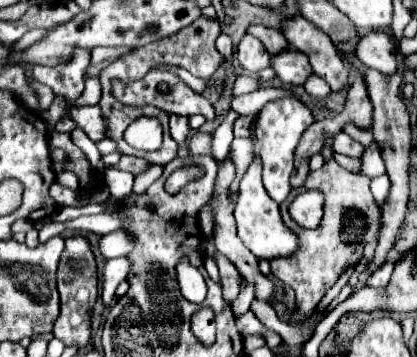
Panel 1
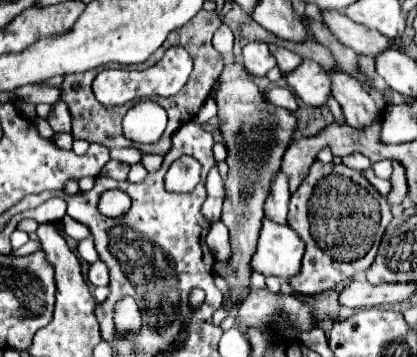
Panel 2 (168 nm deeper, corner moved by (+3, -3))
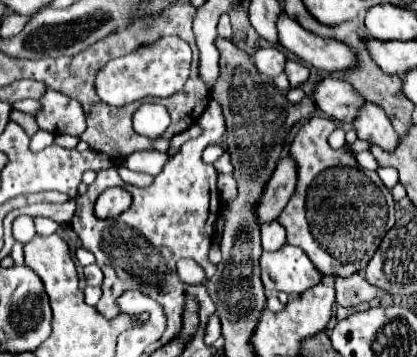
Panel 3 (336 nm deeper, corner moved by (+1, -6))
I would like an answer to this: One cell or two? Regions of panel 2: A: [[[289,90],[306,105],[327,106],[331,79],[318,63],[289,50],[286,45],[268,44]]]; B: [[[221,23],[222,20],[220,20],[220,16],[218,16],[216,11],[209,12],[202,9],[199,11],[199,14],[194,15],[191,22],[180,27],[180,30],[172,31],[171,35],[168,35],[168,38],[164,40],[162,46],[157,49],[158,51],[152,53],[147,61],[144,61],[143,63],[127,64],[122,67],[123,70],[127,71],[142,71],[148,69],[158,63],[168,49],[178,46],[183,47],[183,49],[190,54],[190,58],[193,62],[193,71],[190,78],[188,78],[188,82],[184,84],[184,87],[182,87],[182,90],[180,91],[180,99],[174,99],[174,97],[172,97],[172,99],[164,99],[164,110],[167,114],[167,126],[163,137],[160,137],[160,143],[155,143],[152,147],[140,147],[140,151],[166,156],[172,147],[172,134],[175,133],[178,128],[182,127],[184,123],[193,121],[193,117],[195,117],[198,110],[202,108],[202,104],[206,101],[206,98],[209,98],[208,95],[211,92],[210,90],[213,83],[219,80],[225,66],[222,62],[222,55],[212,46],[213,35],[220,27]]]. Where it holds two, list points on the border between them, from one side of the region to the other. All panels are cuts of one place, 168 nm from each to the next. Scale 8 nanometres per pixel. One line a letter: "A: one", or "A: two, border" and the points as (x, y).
A: two, border (302, 58), (298, 66), (282, 75)
B: one

